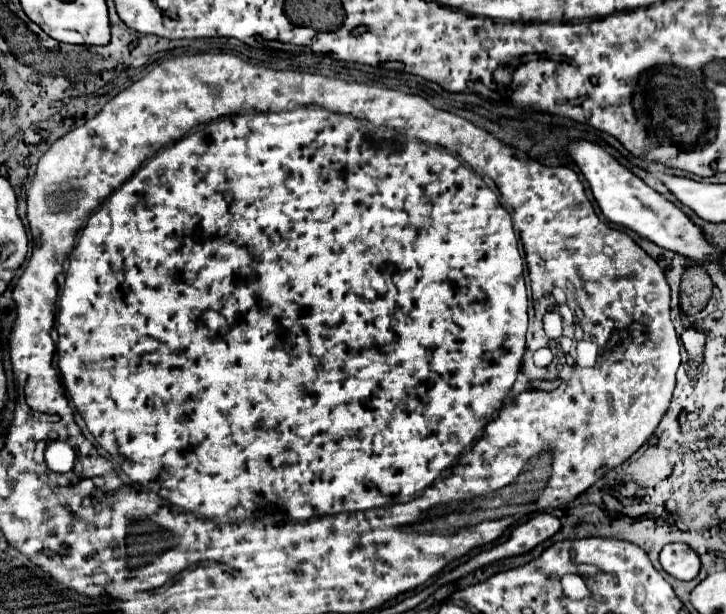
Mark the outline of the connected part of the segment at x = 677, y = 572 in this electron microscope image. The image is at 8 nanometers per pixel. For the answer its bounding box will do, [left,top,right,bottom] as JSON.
[660,544,700,580]

